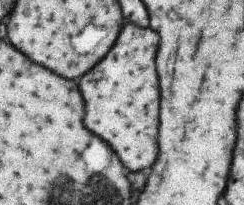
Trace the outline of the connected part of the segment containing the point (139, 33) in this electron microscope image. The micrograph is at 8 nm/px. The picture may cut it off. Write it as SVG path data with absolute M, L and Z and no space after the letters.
M126 23L118 39L103 57L78 81L84 99L86 127L106 141L128 171L140 171L156 159L156 125L158 125L158 79L154 71L158 35Z

